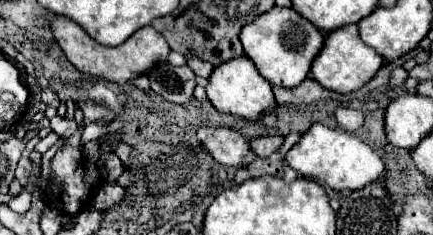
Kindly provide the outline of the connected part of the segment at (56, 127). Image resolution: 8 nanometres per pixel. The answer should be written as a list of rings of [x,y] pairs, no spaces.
[[[52,117],[50,119],[50,129],[54,133],[58,133],[60,137],[70,137],[76,129],[78,129],[78,123],[74,119],[66,119],[66,117]]]

